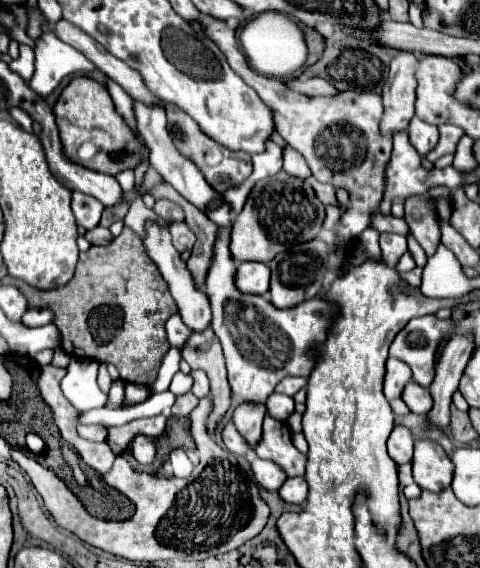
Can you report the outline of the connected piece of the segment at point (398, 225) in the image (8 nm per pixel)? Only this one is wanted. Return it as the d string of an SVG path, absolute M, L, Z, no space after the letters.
M379 210L371 218L371 226L377 228L379 232L395 232L395 234L409 236L409 226L405 220L399 220L395 216L383 216Z

